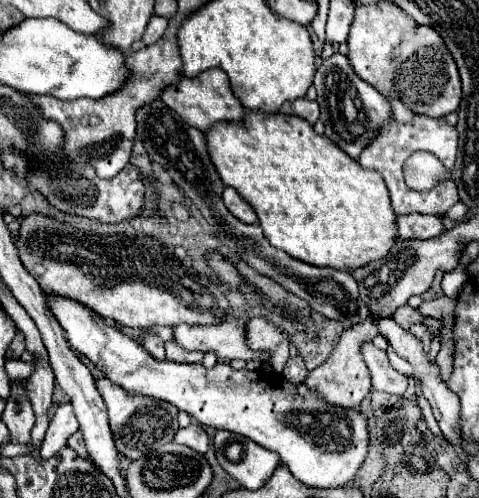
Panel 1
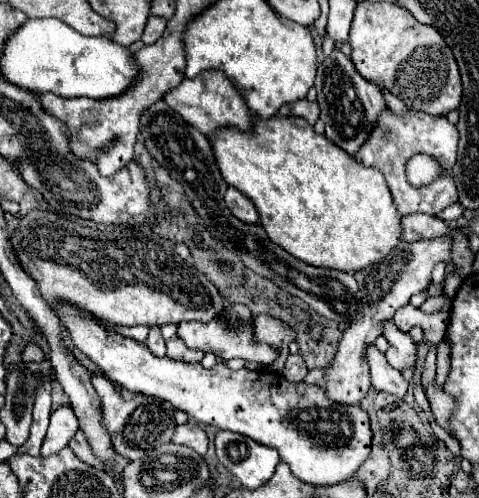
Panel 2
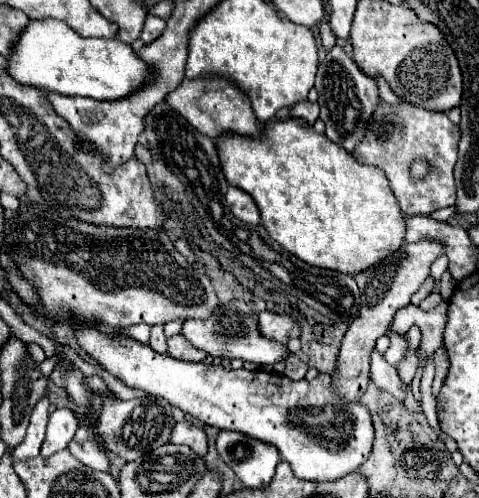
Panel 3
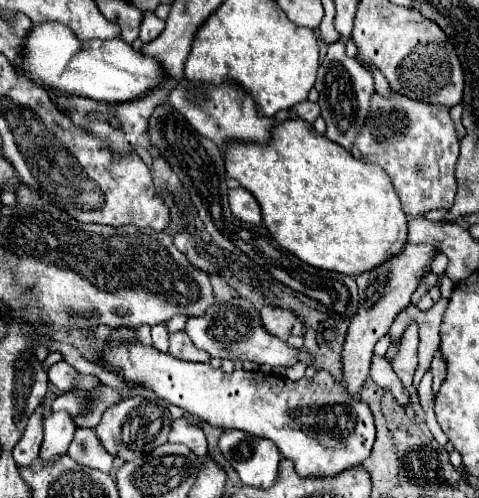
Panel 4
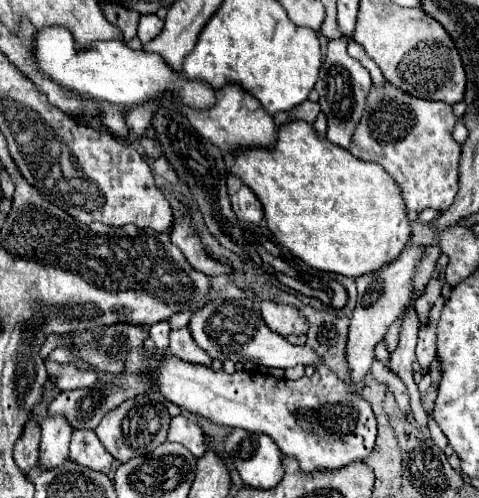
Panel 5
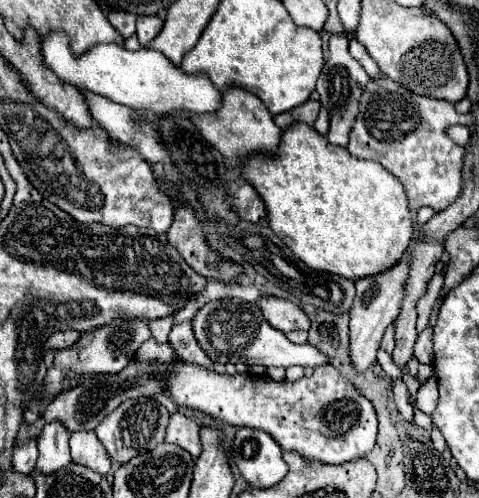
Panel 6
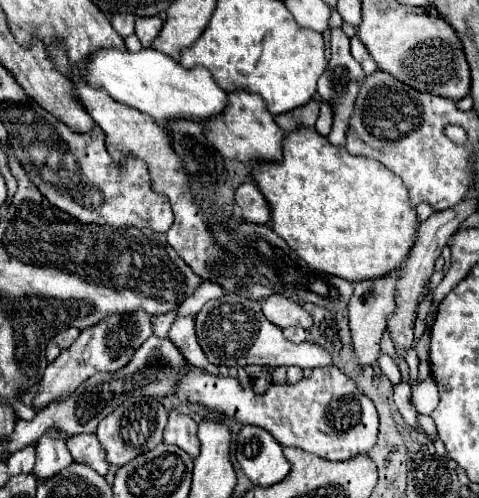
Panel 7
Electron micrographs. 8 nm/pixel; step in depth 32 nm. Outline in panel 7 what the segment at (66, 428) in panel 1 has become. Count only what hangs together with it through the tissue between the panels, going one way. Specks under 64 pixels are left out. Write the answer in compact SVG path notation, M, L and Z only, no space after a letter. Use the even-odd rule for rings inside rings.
M48 432L48 436L44 436L44 440L38 440L36 444L36 464L32 474L36 476L36 480L46 482L56 472L68 468L72 462L74 460L66 448L64 436L58 436L56 432Z

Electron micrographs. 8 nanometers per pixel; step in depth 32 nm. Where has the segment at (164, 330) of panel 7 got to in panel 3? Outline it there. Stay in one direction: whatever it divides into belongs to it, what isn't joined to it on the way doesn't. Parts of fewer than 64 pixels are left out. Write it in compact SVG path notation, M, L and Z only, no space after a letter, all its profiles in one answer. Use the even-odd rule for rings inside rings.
M152 326L150 346L152 346L156 352L160 352L160 354L164 354L164 352L168 350L168 346L166 346L166 336L164 336L164 326Z

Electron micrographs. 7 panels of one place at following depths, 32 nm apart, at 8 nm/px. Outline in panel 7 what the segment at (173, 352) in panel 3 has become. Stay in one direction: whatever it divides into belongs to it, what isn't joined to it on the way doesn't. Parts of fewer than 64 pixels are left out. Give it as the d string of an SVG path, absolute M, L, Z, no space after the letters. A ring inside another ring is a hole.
M178 316L168 330L168 338L180 348L180 352L184 352L186 360L192 366L204 368L204 372L210 372L210 374L220 374L214 364L208 364L208 358L204 356L204 352L200 352L200 344L194 330L194 316Z

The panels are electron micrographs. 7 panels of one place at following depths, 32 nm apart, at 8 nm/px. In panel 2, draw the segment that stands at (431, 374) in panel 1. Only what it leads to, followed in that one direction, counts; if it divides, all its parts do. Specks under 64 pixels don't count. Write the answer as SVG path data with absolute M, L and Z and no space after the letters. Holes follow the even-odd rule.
M394 322L384 324L384 336L390 342L390 348L386 350L386 360L396 370L404 370L408 366L414 366L416 374L422 372L418 366L418 348L412 344L412 338L406 332L400 332ZM434 384L428 386L426 390L430 404L432 404L432 412L436 416L436 422L446 430L448 428L448 420L452 416L452 408L454 408L454 400L450 396L444 396L444 392L440 388L436 388Z

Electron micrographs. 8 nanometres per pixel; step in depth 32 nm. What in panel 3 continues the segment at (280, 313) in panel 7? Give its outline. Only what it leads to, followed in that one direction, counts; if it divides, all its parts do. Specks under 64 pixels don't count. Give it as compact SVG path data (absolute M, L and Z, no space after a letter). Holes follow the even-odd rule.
M260 312L260 330L272 340L280 340L286 346L292 336L300 336L300 326L294 318L278 312Z

